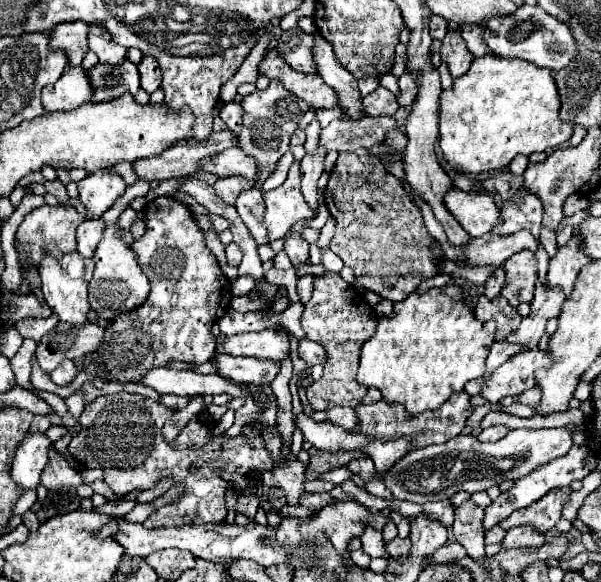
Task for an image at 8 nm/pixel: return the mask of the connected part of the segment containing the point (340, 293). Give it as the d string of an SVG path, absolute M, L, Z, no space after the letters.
M326 270L322 275L316 276L312 297L306 303L302 315L302 327L306 331L306 337L320 343L326 349L324 375L322 379L312 381L312 385L306 389L308 403L314 411L326 411L336 405L358 407L362 403L366 389L356 381L360 345L368 337L372 337L372 333L376 331L376 323L378 321L374 309L364 301L364 297L356 289L342 281L338 273Z

